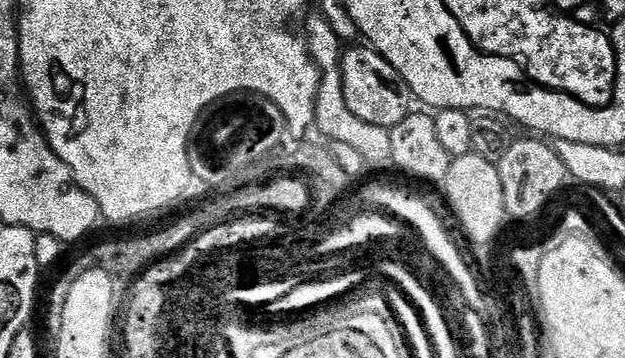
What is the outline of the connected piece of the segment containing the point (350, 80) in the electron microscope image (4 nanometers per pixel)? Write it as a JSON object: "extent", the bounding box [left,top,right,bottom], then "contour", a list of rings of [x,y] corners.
{"extent":[341,45,413,128],"contour":[[[351,45],[344,50],[341,61],[341,79],[345,103],[349,110],[361,121],[378,127],[393,128],[405,121],[413,112],[413,96],[405,77],[389,65],[385,57],[381,57],[369,45]]]}

